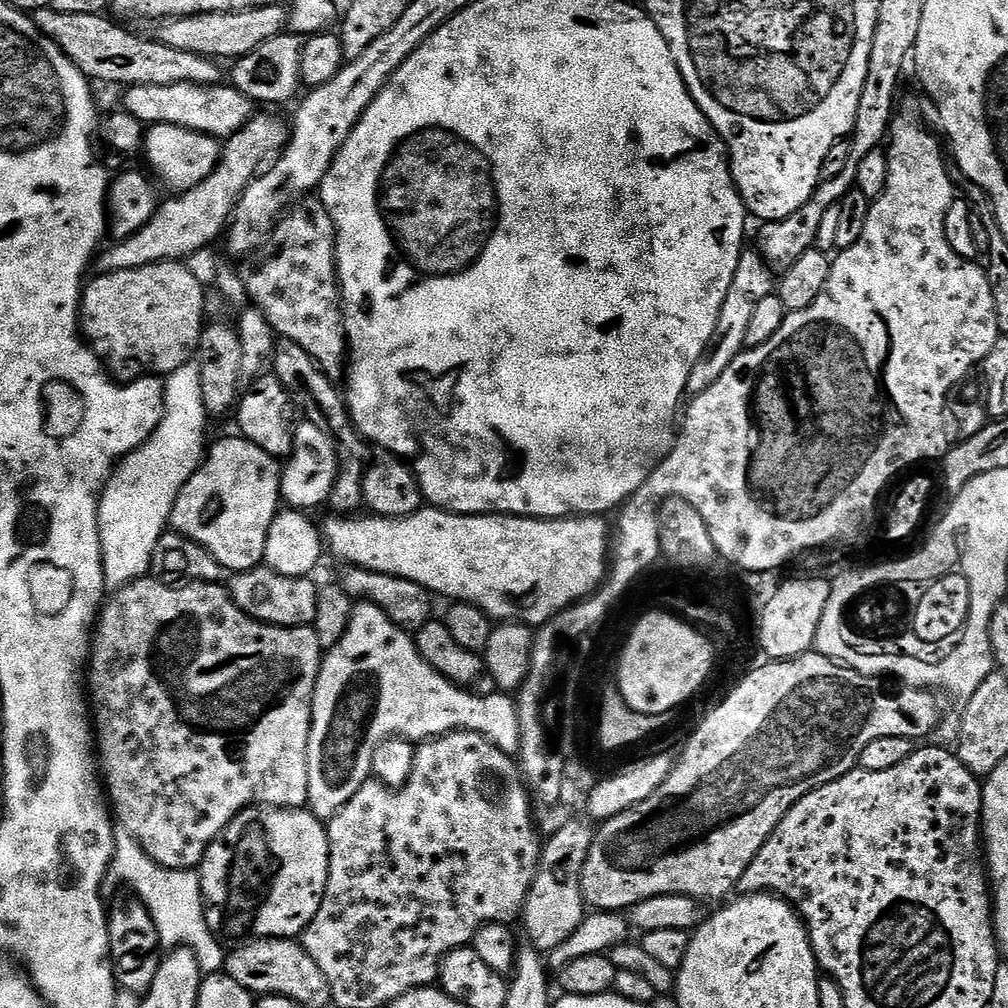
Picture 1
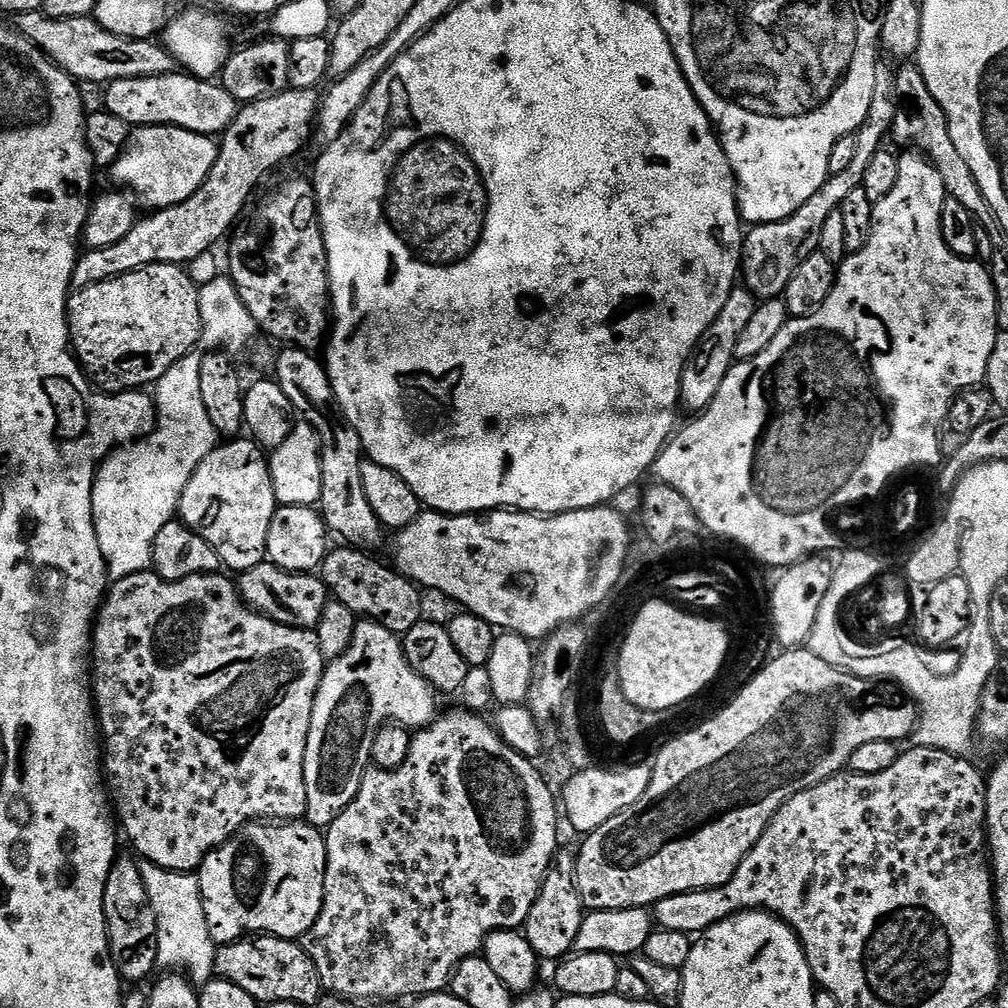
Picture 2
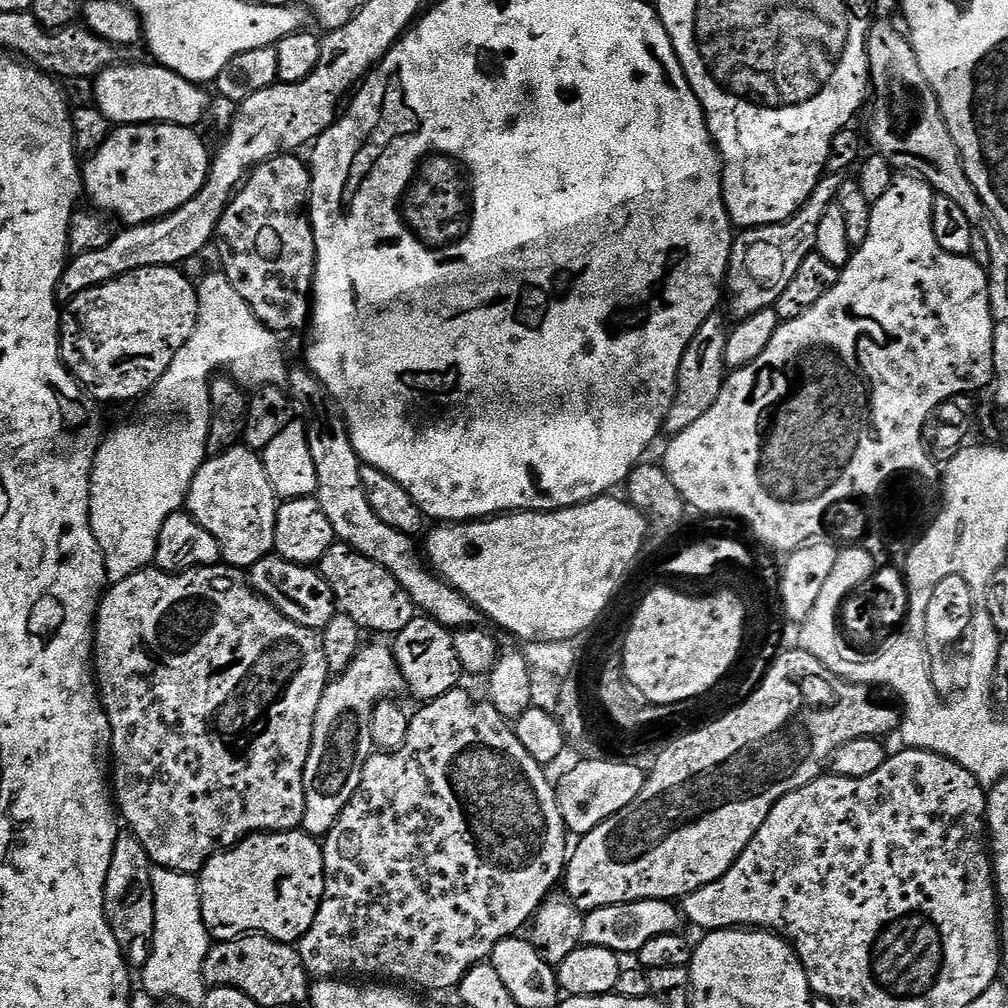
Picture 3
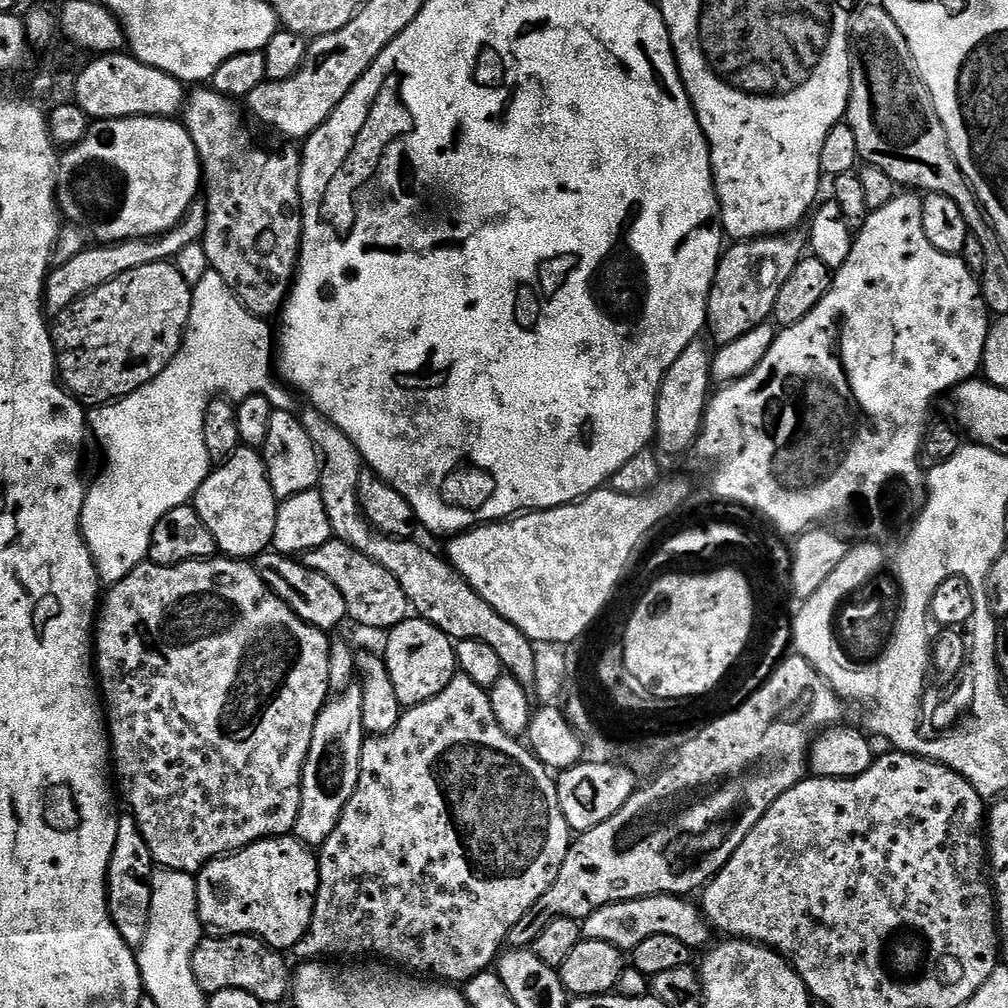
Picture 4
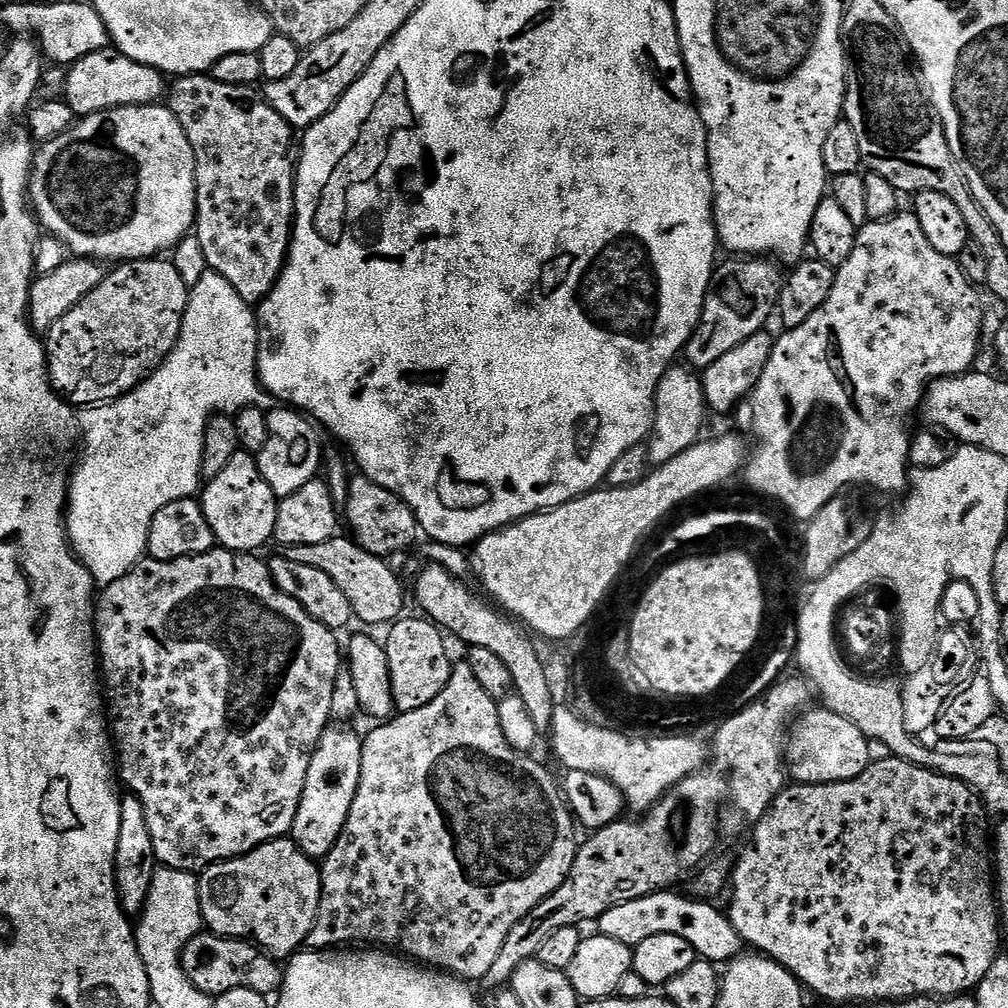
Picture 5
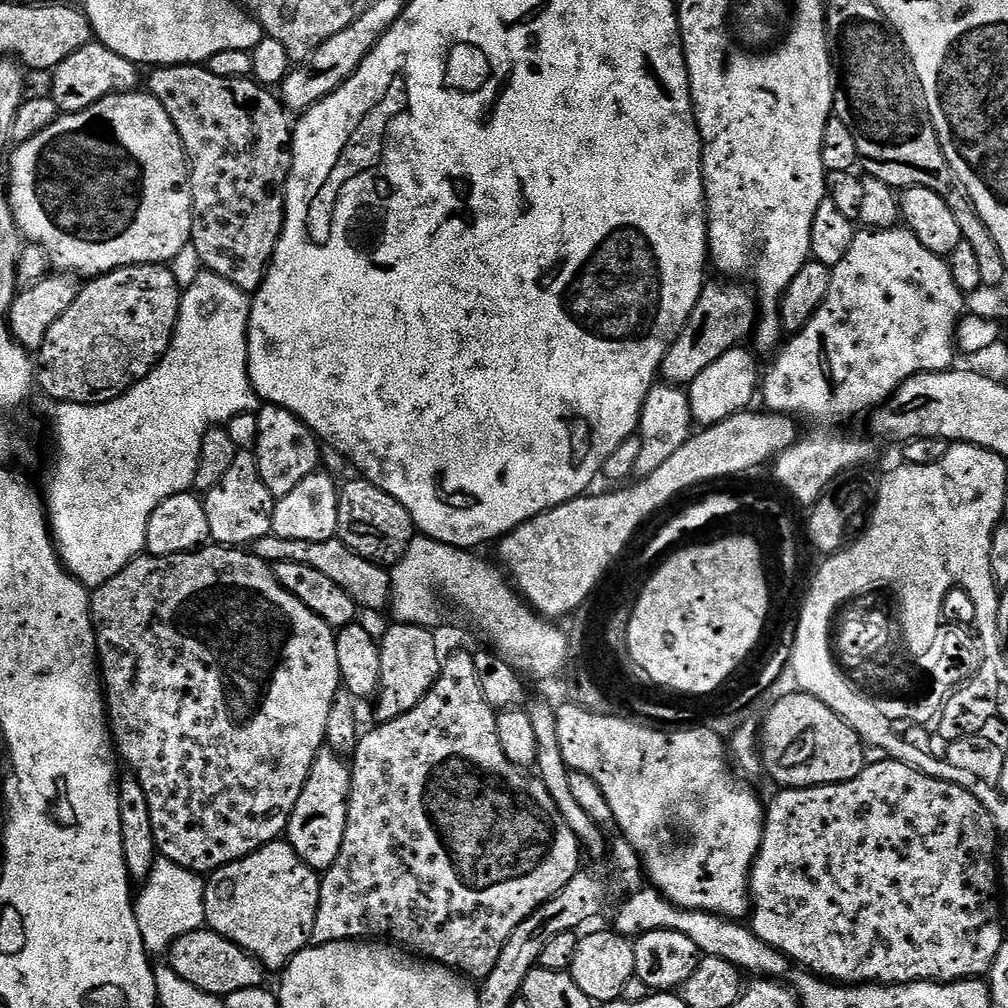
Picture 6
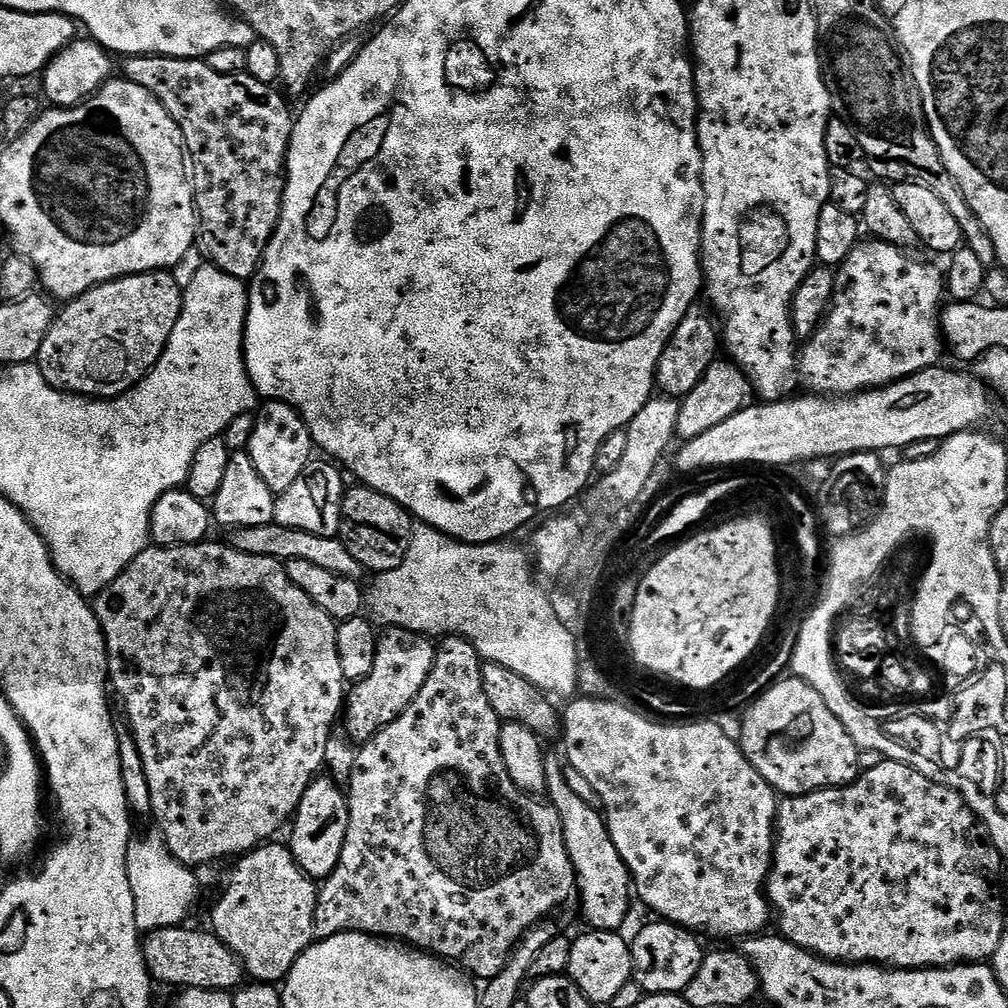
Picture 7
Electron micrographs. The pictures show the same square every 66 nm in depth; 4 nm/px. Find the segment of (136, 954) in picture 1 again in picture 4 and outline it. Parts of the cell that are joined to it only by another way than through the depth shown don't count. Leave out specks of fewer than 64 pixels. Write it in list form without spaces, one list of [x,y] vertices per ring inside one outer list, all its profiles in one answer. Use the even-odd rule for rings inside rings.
[[[131,814],[121,815],[118,819],[118,838],[114,838],[114,854],[110,854],[108,867],[108,909],[118,934],[122,934],[133,950],[140,949],[150,926],[153,875],[150,846],[146,846],[146,838],[142,838],[138,822]]]

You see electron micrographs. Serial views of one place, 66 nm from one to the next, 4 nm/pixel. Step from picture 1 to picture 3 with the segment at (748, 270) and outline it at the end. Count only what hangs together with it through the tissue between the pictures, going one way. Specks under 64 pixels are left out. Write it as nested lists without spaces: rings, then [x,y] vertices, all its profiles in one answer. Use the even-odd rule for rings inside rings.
[[[720,314],[706,318],[706,322],[694,334],[690,346],[686,346],[686,354],[682,354],[682,362],[676,375],[676,397],[672,399],[672,409],[668,411],[668,420],[673,433],[686,430],[714,406],[718,394],[726,379],[726,342],[729,329],[724,328],[724,320]]]

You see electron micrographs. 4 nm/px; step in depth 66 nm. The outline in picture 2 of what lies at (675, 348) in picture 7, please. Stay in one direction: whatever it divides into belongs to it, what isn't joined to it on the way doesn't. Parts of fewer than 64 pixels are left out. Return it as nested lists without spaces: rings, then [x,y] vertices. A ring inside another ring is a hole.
[[[884,70],[876,73],[876,89],[870,102],[870,108],[866,114],[866,122],[862,122],[860,129],[854,133],[856,145],[854,146],[854,159],[850,161],[850,166],[838,174],[831,174],[822,190],[814,194],[814,198],[809,198],[807,202],[802,202],[798,210],[785,220],[779,220],[773,224],[758,224],[747,229],[744,237],[744,255],[742,257],[742,284],[753,296],[757,298],[780,298],[786,290],[786,282],[794,278],[794,270],[806,258],[810,258],[812,252],[820,247],[822,238],[822,225],[830,214],[840,211],[842,202],[846,202],[846,197],[854,189],[861,187],[866,174],[866,166],[870,166],[870,158],[881,151],[880,144],[889,135],[896,113],[897,101],[894,99],[894,76],[891,71]]]

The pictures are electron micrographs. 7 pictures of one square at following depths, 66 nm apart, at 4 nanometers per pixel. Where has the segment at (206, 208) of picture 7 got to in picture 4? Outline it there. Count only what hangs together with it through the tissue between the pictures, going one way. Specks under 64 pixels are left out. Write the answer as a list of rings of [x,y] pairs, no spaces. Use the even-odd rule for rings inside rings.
[[[200,86],[192,91],[187,93],[184,101],[182,123],[200,155],[202,188],[206,196],[208,192],[206,230],[202,241],[207,267],[226,278],[226,286],[234,290],[248,312],[261,318],[272,318],[275,312],[277,315],[283,309],[300,262],[300,243],[304,233],[304,211],[300,205],[301,153],[292,148],[285,152],[248,152],[245,113],[236,109],[237,101],[215,92],[211,86]]]

